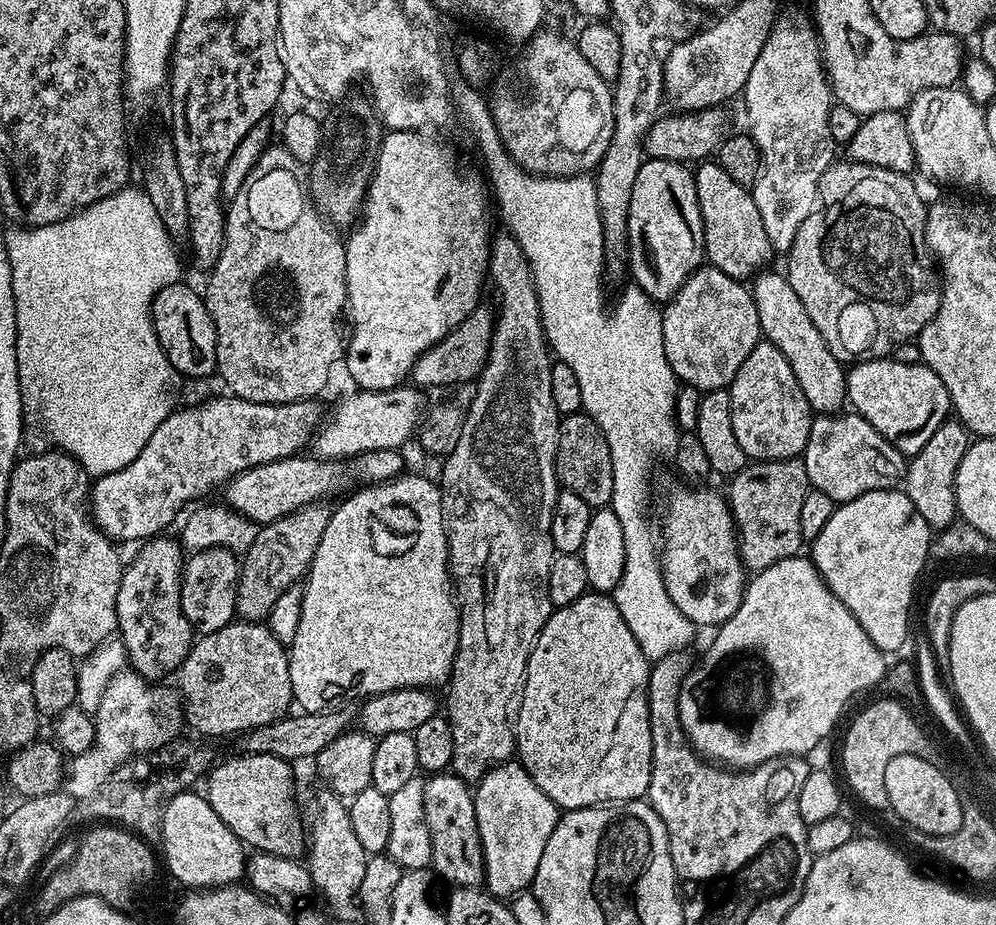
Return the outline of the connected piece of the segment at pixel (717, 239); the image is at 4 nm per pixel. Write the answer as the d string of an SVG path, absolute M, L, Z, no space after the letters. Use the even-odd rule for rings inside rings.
M700 162L694 168L694 208L700 211L707 263L730 278L744 282L765 267L774 249L766 236L762 215L745 185L734 182L719 162Z

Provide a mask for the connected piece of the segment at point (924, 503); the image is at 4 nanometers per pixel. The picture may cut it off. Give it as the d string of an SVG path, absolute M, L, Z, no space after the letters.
M949 418L942 426L938 426L938 430L934 430L930 442L926 442L926 446L922 446L922 450L918 450L918 454L907 461L903 487L918 514L926 518L929 528L933 530L950 526L957 519L956 474L958 462L962 462L969 443L967 427L959 419Z

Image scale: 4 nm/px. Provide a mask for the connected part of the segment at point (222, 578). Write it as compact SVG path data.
M211 548L187 557L180 578L182 614L197 633L217 632L233 623L236 616L236 581L240 579L241 561L228 548Z

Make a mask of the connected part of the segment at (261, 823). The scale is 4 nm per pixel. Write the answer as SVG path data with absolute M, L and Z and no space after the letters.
M244 752L239 755L229 760L221 759L207 773L208 805L218 818L222 818L222 822L226 822L226 826L230 826L240 843L249 849L299 857L306 848L306 828L297 801L296 804L292 801L293 765L269 752Z

